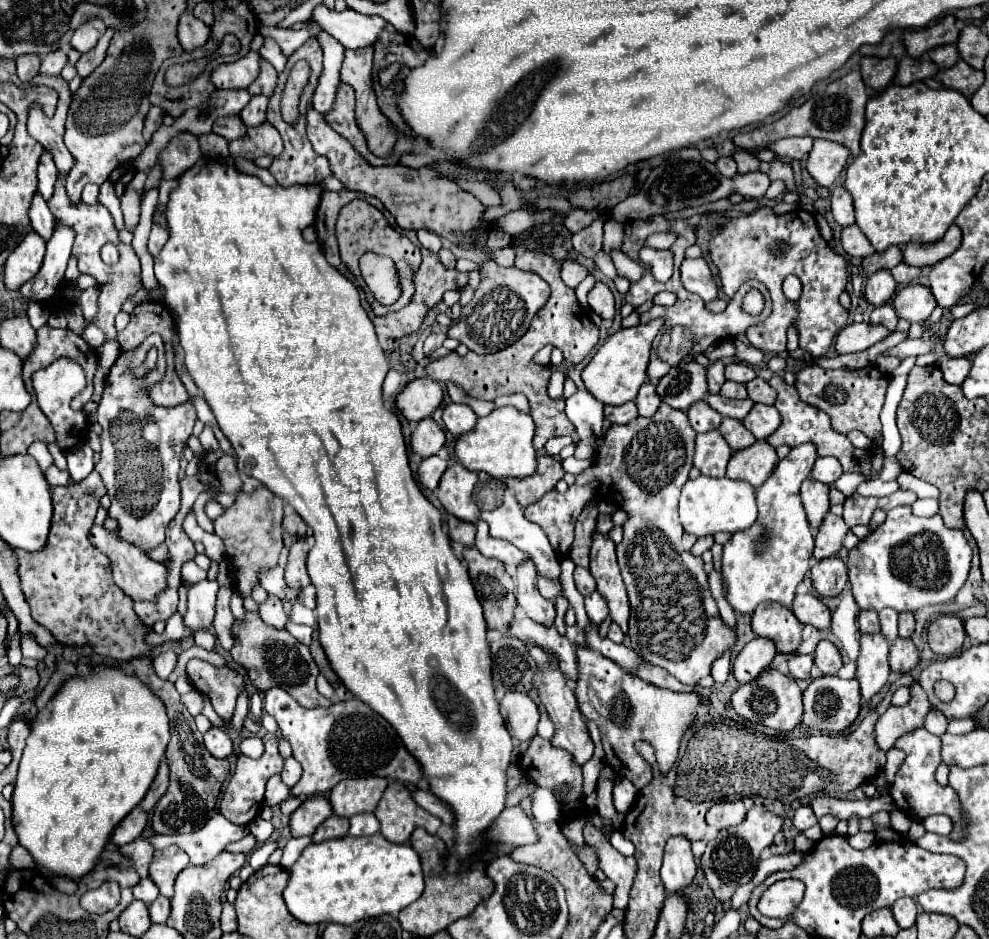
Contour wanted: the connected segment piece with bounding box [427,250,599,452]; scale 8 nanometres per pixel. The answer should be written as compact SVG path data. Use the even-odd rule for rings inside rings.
M517 250L515 268L527 270L527 272L535 272L537 276L541 276L549 284L551 288L549 308L545 306L535 316L535 320L531 322L531 328L527 330L527 334L521 340L517 340L513 346L509 346L509 348L505 348L501 352L495 352L495 354L485 354L485 356L479 356L475 352L459 356L457 352L451 352L451 354L447 354L443 358L433 360L427 366L427 372L429 372L429 376L441 376L445 380L457 382L459 386L463 386L463 390L471 398L479 398L479 400L495 400L501 394L515 394L515 392L525 394L529 404L531 404L531 416L533 416L535 426L537 426L535 428L533 446L539 452L539 450L543 450L543 446L545 446L545 442L549 438L571 436L575 432L575 428L569 422L569 418L565 416L565 402L563 400L551 400L547 396L549 368L537 364L533 360L533 356L545 344L551 342L555 348L561 350L565 361L578 364L591 352L593 346L597 346L599 330L589 320L587 312L583 312L581 304L575 298L575 292L569 286L565 286L561 278L561 262L559 260L553 260L551 256L547 256L543 252ZM535 322L537 322L537 326L535 326Z

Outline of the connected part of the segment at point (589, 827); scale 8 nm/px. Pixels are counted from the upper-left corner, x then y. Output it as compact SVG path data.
M585 824L583 828L583 836L585 836L585 844L593 848L597 860L599 860L599 870L605 872L605 876L609 880L615 882L617 890L613 896L613 908L627 908L629 902L629 890L637 872L637 862L633 856L623 856L619 854L611 842L607 840L607 836L603 836L599 830L595 830L593 824Z

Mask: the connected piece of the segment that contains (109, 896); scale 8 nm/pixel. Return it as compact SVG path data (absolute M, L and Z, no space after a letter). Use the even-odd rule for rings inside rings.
M105 882L99 890L89 890L81 896L81 906L91 914L105 914L117 906L120 899L115 899L115 882Z

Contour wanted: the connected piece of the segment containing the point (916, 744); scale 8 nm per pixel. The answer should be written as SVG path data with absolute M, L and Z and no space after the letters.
M917 728L905 736L901 736L895 742L895 748L905 752L905 760L899 766L899 772L895 774L895 780L889 786L889 794L895 800L895 806L915 820L925 820L933 814L947 814L953 820L953 834L951 838L961 840L963 830L963 818L961 818L961 806L959 798L955 796L955 790L951 786L941 786L935 780L935 770L941 764L941 738L929 734L925 728Z

